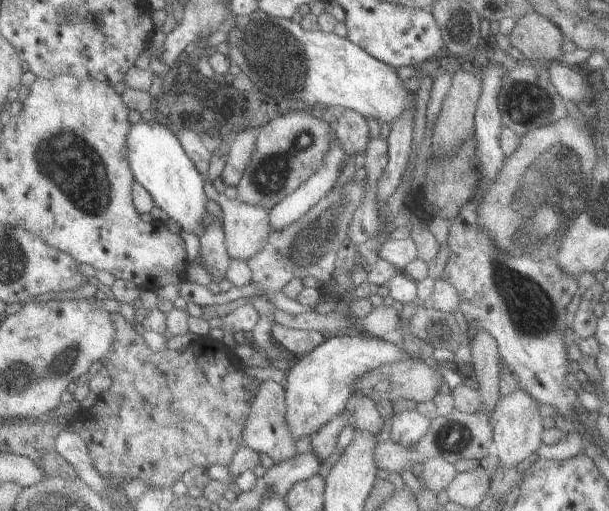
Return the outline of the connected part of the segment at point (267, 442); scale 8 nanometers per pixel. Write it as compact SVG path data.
M272 380L260 381L249 405L247 420L239 435L240 446L264 453L272 459L274 464L286 461L298 454L295 449L297 439L289 432L284 419L285 405L283 401L283 389L279 384Z

